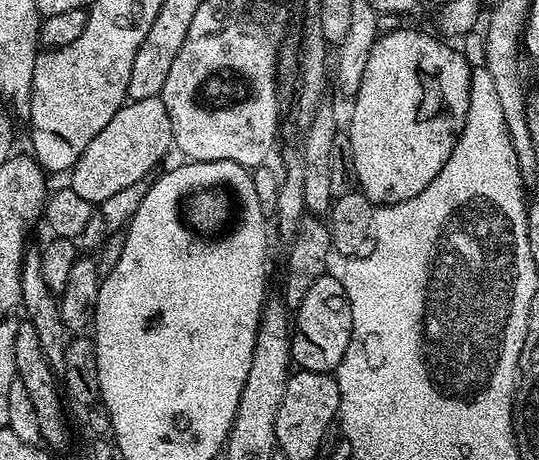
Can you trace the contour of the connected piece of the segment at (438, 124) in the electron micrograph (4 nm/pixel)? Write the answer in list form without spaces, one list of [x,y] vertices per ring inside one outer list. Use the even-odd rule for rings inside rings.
[[[390,30],[381,33],[376,39],[374,48],[370,52],[370,60],[366,60],[366,72],[362,72],[362,84],[354,96],[356,102],[352,106],[352,123],[346,126],[346,133],[350,136],[350,144],[354,148],[354,172],[356,173],[356,185],[359,193],[367,196],[372,201],[373,207],[379,208],[390,204],[402,204],[402,200],[410,200],[410,196],[418,196],[438,172],[442,172],[442,164],[450,160],[450,152],[454,152],[454,144],[460,138],[462,128],[468,119],[468,109],[470,108],[470,88],[472,87],[473,67],[468,66],[468,62],[452,46],[447,46],[447,41],[435,38],[432,34],[427,34],[424,30]]]

